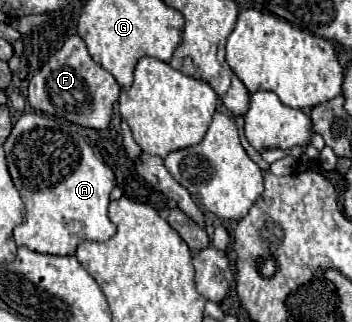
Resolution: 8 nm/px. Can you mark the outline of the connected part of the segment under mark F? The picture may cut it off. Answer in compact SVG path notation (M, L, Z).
M78 35L68 37L66 43L62 45L62 49L56 51L46 61L46 65L38 71L38 77L32 77L32 81L28 85L28 101L36 111L44 111L44 113L50 113L56 117L64 117L76 125L92 127L92 129L106 129L108 127L108 123L112 119L112 107L114 107L118 95L120 95L120 85L116 83L116 79L106 69L102 69L100 65L94 63L94 59L90 57L88 49L82 41L82 37L78 37Z

